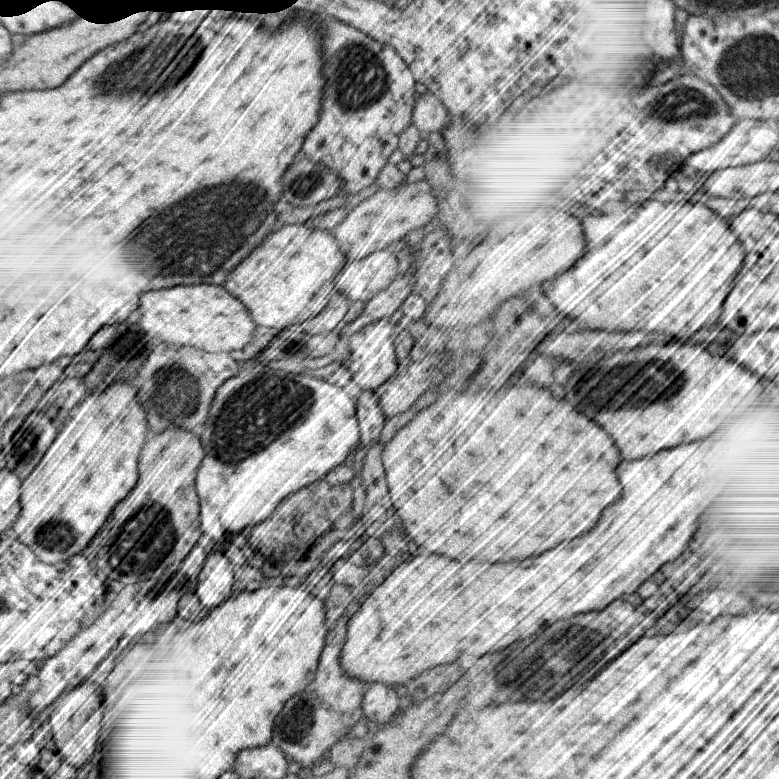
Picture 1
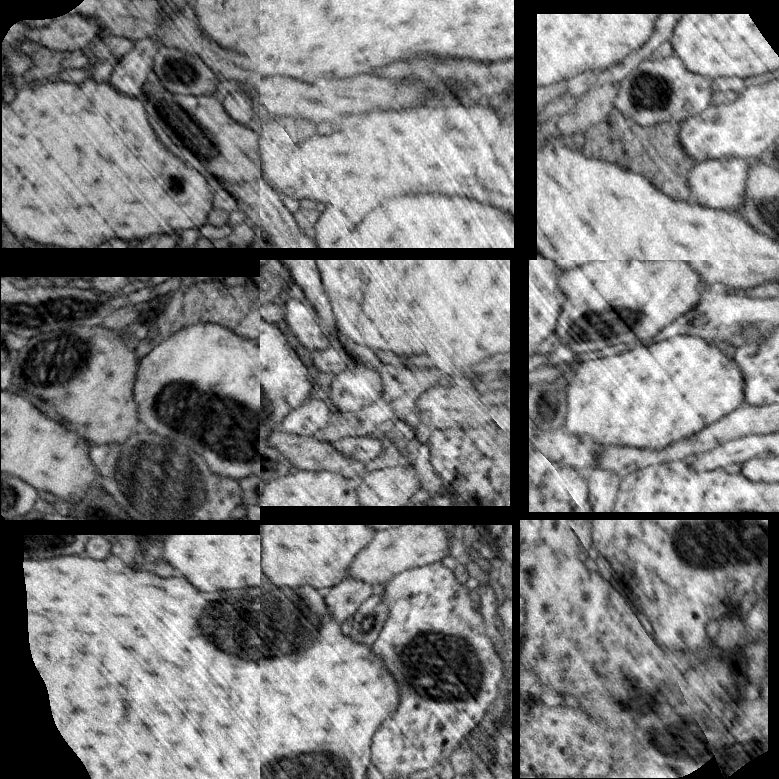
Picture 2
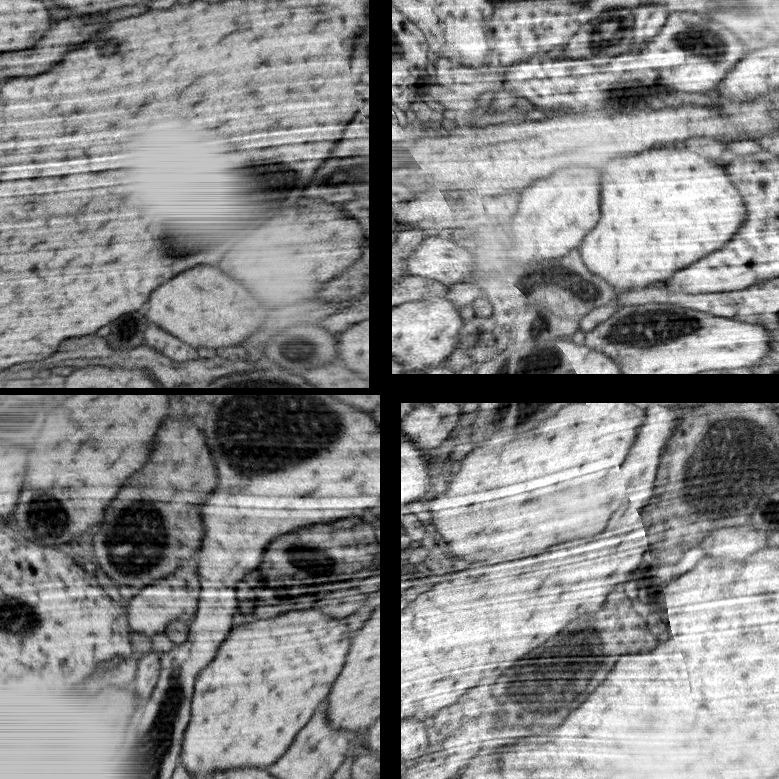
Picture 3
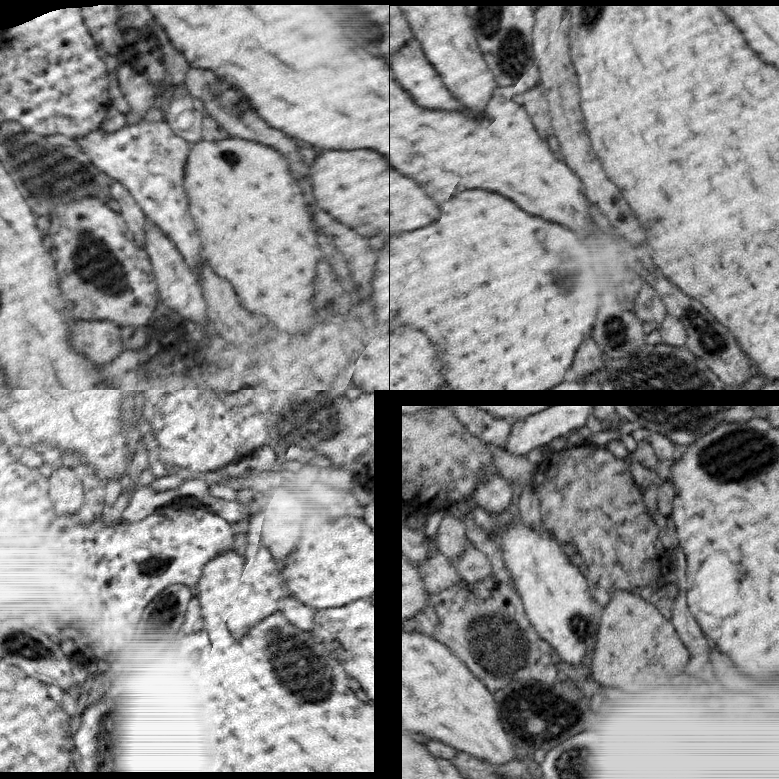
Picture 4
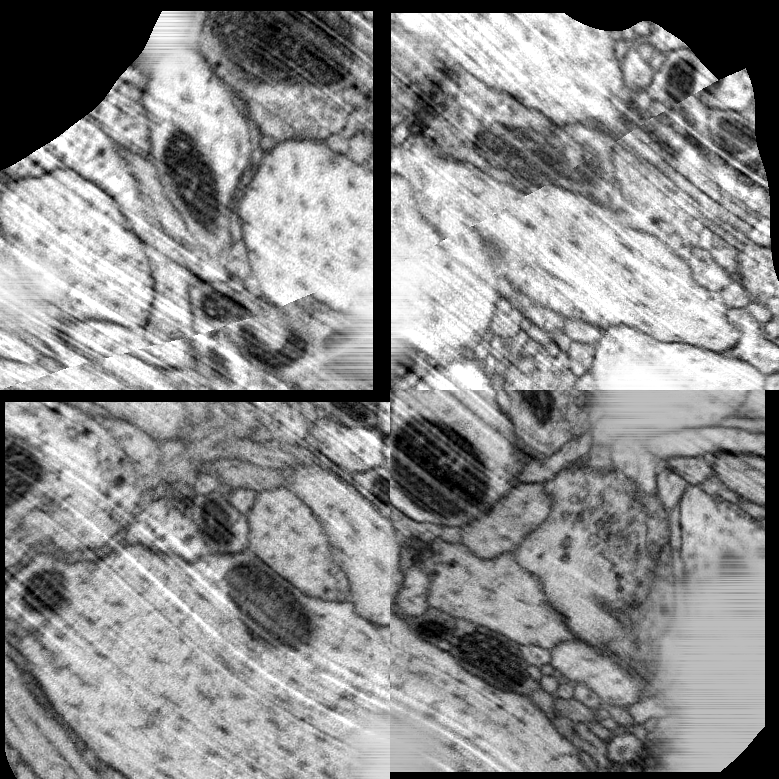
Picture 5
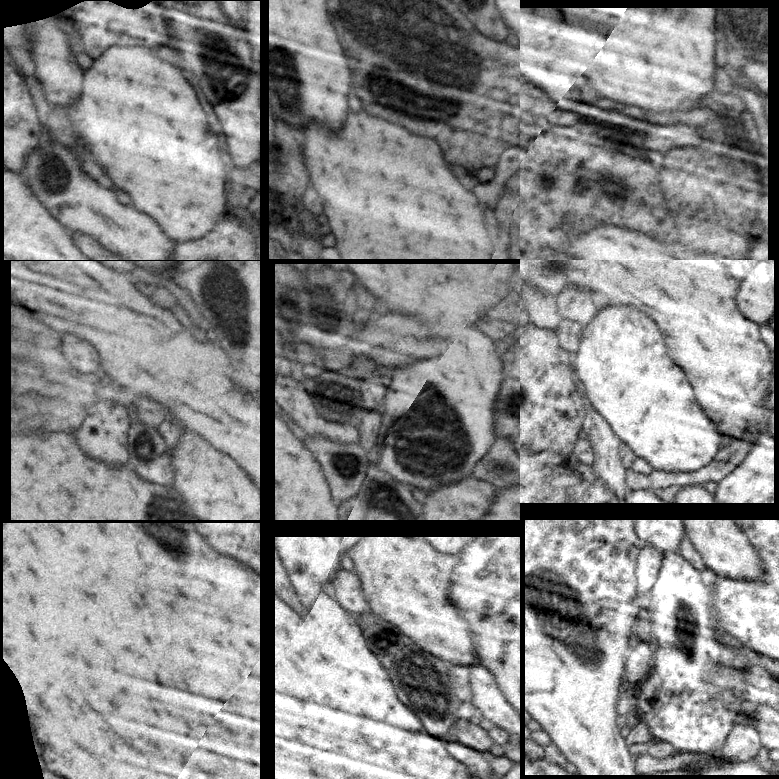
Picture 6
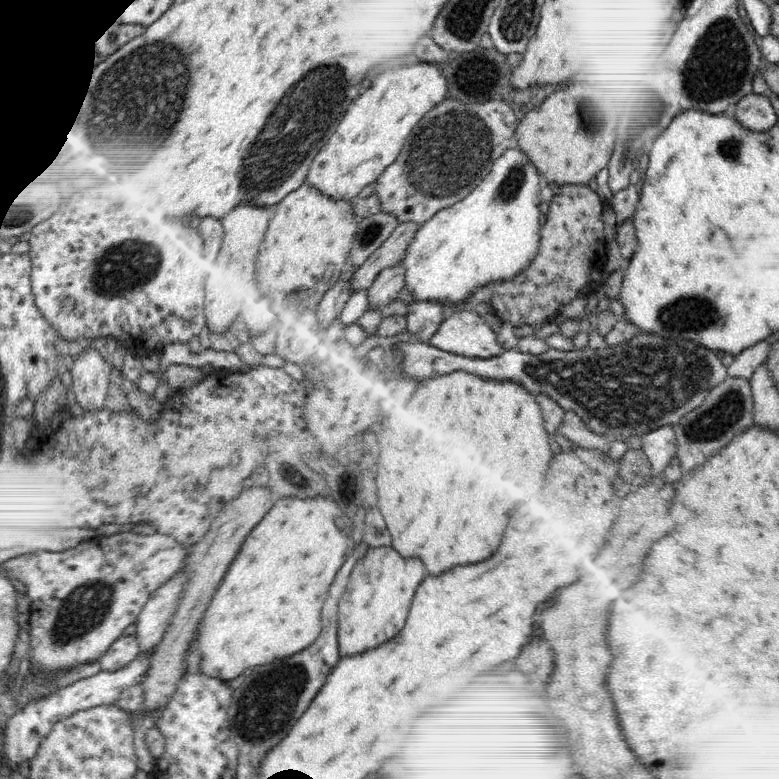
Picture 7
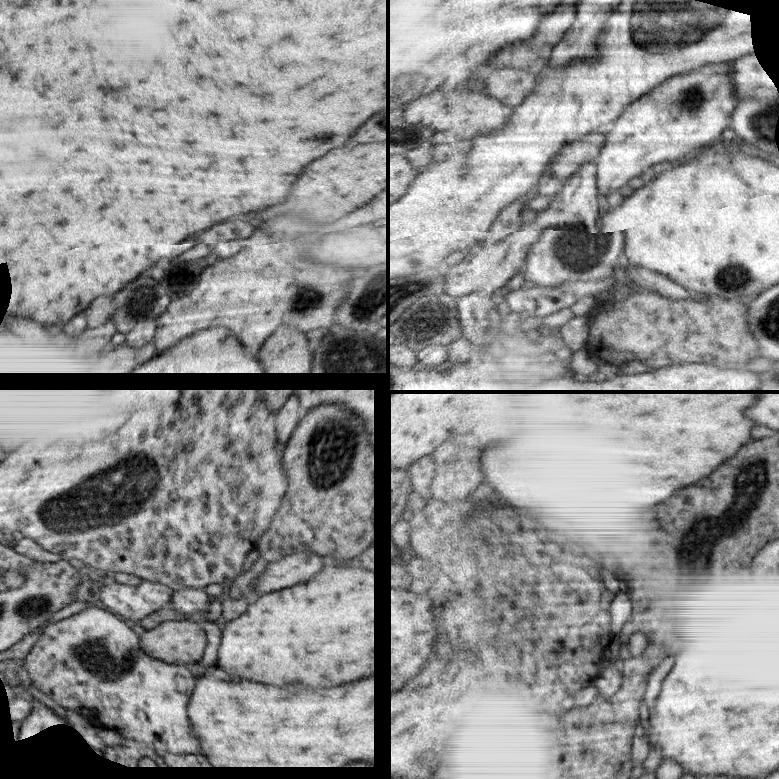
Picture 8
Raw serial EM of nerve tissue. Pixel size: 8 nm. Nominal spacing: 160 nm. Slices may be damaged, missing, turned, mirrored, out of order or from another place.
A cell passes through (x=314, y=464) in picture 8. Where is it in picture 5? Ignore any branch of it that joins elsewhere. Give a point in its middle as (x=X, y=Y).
(x=545, y=409)

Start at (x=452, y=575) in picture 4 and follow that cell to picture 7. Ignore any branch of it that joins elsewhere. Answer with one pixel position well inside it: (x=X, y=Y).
(x=372, y=233)

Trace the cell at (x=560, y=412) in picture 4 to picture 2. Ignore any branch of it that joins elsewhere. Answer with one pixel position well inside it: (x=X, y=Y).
(x=302, y=324)

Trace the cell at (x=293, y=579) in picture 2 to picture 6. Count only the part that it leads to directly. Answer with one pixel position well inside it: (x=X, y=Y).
(x=217, y=489)

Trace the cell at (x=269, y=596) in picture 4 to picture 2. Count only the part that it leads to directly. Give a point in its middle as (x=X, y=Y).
(x=392, y=550)

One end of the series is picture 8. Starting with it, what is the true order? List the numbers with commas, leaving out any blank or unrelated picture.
8, 6, 5, 3, 1, 2, 7, 4

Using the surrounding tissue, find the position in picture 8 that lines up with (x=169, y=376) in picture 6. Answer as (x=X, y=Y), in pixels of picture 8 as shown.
(x=464, y=176)

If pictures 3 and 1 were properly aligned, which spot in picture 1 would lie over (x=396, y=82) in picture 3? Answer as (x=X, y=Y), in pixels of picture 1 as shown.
(x=388, y=120)

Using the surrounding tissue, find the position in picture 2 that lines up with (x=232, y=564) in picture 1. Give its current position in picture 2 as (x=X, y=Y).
(x=158, y=299)

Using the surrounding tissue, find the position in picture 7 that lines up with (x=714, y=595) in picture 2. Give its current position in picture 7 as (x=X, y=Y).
(x=34, y=605)

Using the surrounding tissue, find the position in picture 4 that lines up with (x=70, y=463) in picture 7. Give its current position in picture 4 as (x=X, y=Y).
(x=56, y=406)

